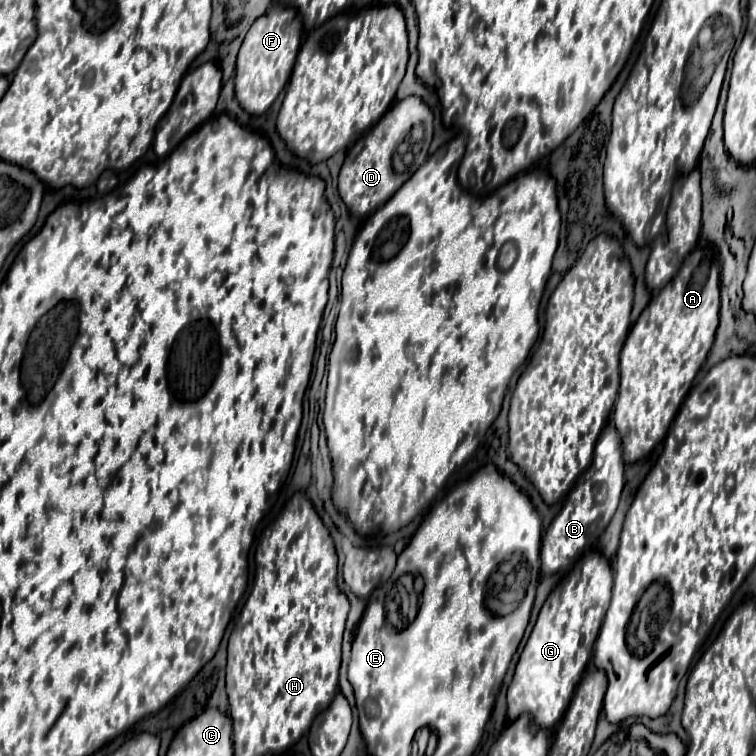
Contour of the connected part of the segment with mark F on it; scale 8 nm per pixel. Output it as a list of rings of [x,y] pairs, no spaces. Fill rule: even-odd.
[[[272,6],[248,30],[236,64],[236,100],[252,114],[262,116],[286,86],[302,40],[302,20],[290,6]]]

